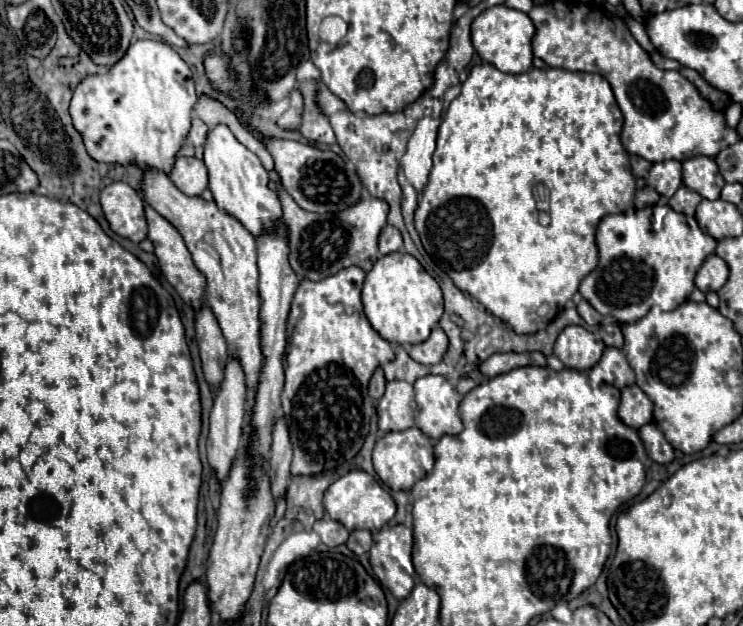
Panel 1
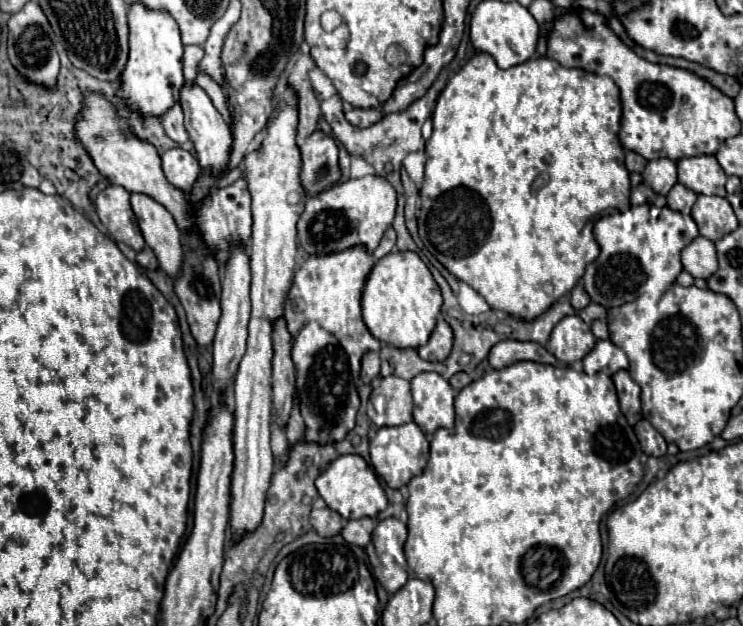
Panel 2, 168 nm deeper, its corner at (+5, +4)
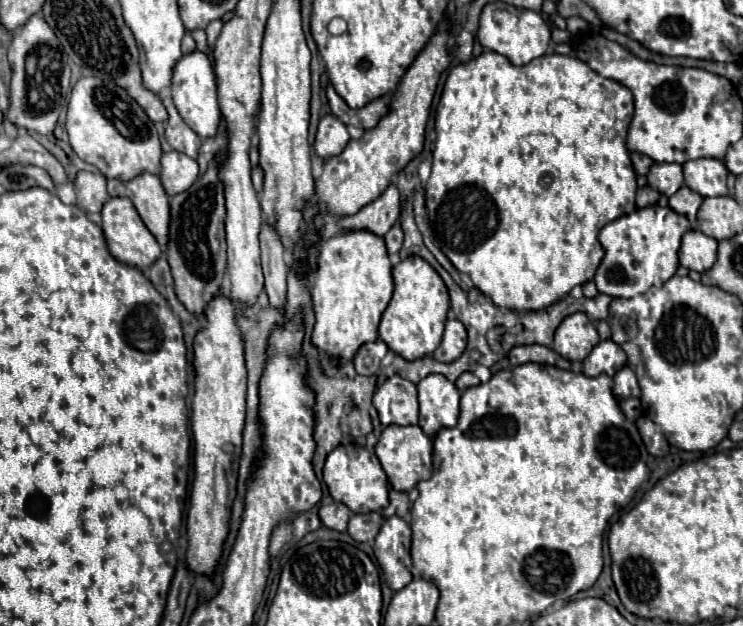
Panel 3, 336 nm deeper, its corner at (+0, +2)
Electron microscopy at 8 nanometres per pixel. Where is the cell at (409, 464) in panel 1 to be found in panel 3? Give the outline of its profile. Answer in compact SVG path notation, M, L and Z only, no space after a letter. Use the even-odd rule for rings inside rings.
M386 426L378 438L376 456L394 490L408 492L418 482L428 480L432 474L432 440L422 432L420 426Z

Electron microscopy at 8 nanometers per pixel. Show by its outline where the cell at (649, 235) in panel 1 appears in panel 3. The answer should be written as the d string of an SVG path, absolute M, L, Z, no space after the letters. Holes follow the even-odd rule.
M658 204L638 208L606 224L598 234L598 240L604 248L604 258L594 274L598 292L610 298L632 298L636 294L644 294L652 286L664 286L680 266L680 240L690 228L692 224L686 216L680 216L672 212L672 208L662 208Z

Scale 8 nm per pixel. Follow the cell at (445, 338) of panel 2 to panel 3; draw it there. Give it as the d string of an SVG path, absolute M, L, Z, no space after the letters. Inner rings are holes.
M450 318L446 322L446 330L440 346L434 350L432 358L438 362L454 362L466 348L466 328L460 320Z

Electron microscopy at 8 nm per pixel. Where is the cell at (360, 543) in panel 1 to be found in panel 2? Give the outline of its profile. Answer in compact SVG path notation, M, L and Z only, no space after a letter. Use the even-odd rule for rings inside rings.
M359 518L359 520L349 520L343 530L341 530L341 536L355 544L355 546L367 546L369 540L371 540L371 534L373 534L373 528L375 528L375 520L373 518Z

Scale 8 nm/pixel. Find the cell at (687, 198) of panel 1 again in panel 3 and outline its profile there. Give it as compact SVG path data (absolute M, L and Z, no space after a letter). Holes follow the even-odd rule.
M682 186L676 194L670 196L670 208L678 214L684 214L692 224L696 224L696 212L702 204L702 196L692 192L688 186Z

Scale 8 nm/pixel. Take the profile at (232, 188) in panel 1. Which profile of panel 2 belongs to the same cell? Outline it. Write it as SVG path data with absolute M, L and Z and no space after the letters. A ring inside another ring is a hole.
M185 82L183 88L181 88L179 104L183 108L185 128L187 128L189 136L191 136L191 140L193 140L193 144L195 144L197 160L199 160L201 168L207 170L209 174L225 172L227 170L227 158L229 158L229 152L231 152L233 136L231 136L231 130L229 130L227 122L223 120L223 116L219 114L219 110L213 106L211 98L207 96L207 92L201 86L197 86L197 84Z

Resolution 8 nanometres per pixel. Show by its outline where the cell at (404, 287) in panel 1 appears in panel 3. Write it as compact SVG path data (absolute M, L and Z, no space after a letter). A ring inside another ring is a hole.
M408 256L400 264L396 264L392 268L392 278L394 278L394 294L388 308L382 314L378 336L386 342L386 346L394 354L402 356L404 360L430 356L442 340L446 312L450 306L448 290L438 272L420 256Z

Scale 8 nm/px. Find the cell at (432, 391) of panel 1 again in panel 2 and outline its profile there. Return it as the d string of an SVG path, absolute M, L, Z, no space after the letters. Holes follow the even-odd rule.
M423 372L423 374L419 374L419 376L415 376L411 380L411 392L413 392L413 404L415 404L413 418L415 418L415 424L425 434L433 434L437 428L453 428L455 390L449 386L449 382L445 378L441 378L435 372Z

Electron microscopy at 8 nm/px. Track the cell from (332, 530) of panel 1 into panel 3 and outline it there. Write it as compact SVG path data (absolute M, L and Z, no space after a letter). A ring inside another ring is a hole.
M328 504L328 506L322 506L318 510L318 516L322 520L322 524L330 530L338 530L338 532L344 532L346 526L348 526L348 518L350 518L350 510L344 506L344 504Z

